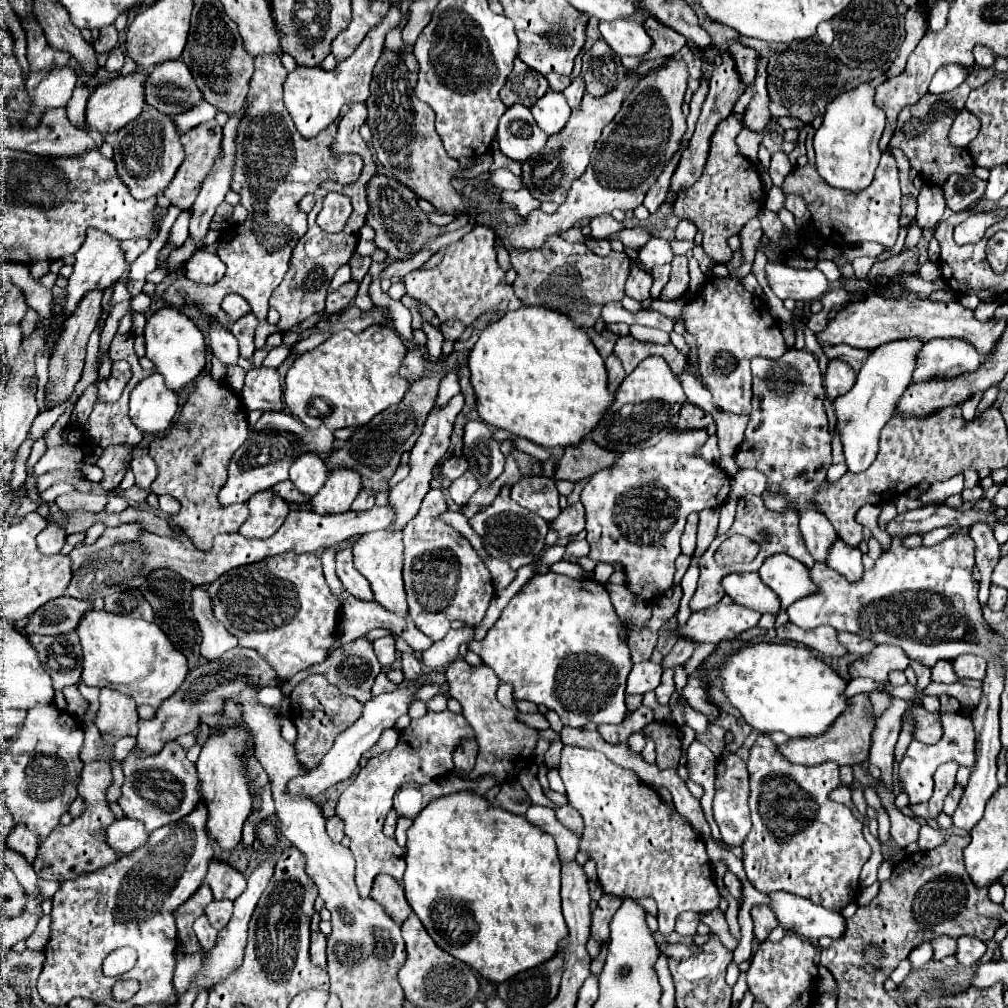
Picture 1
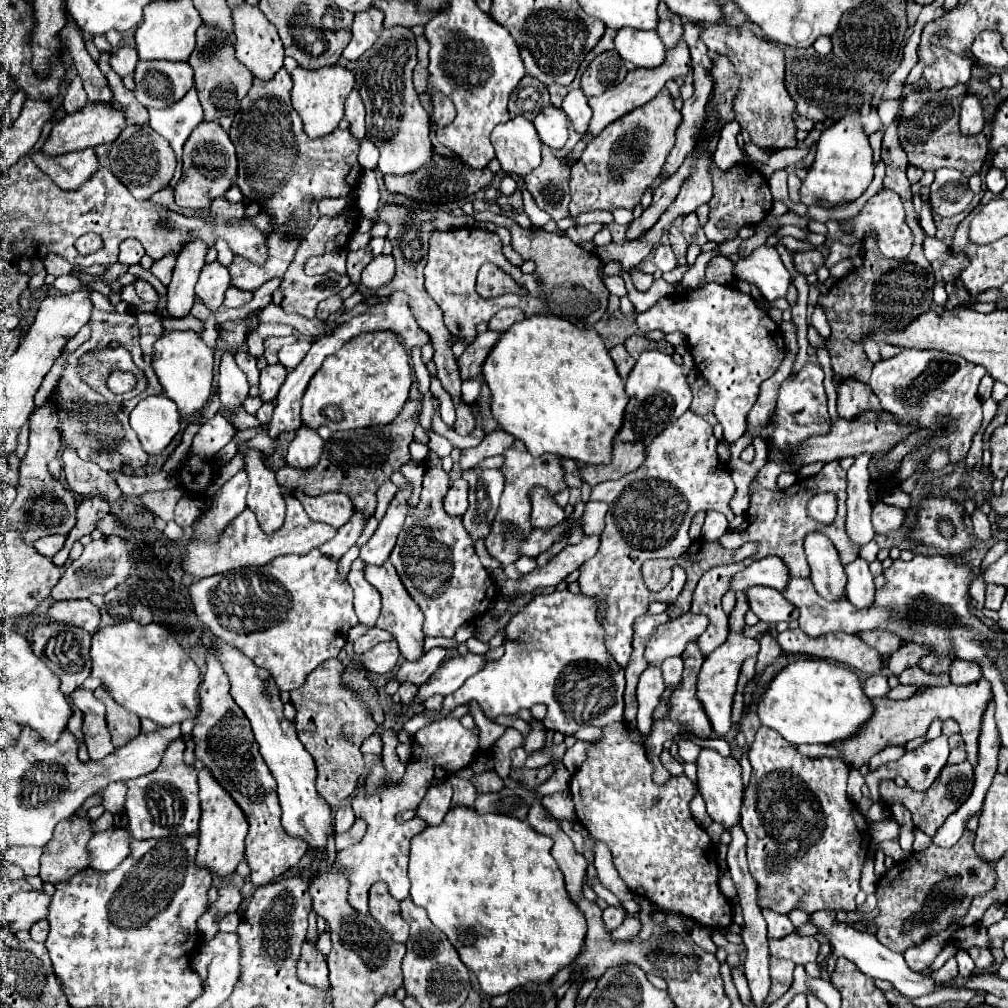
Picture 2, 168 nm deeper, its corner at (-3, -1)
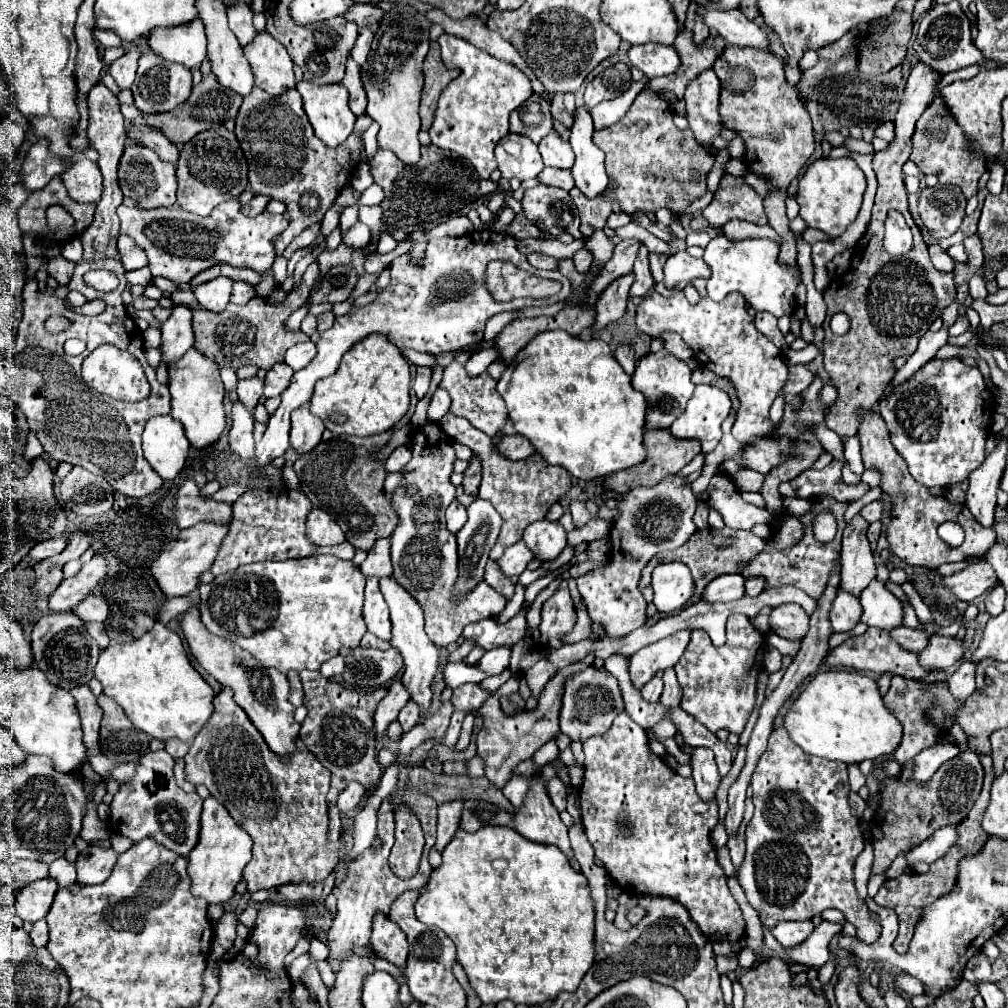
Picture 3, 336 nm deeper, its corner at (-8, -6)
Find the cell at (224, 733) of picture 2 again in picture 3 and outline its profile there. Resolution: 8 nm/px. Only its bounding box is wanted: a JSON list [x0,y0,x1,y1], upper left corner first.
[184,688,342,892]

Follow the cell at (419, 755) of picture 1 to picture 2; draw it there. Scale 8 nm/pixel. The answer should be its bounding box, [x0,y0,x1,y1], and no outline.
[337,717,479,913]

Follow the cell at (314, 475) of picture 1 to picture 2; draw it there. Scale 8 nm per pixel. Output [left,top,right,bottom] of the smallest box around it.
[285,427,323,469]

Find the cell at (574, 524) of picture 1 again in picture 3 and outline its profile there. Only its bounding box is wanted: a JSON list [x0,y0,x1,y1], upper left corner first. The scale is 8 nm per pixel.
[498,542,530,576]

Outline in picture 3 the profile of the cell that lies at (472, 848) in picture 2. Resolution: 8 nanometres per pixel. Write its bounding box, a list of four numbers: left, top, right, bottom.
[416,826,594,1004]

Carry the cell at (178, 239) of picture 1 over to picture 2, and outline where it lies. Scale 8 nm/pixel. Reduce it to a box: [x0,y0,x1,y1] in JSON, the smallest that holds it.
[151,253,175,285]

